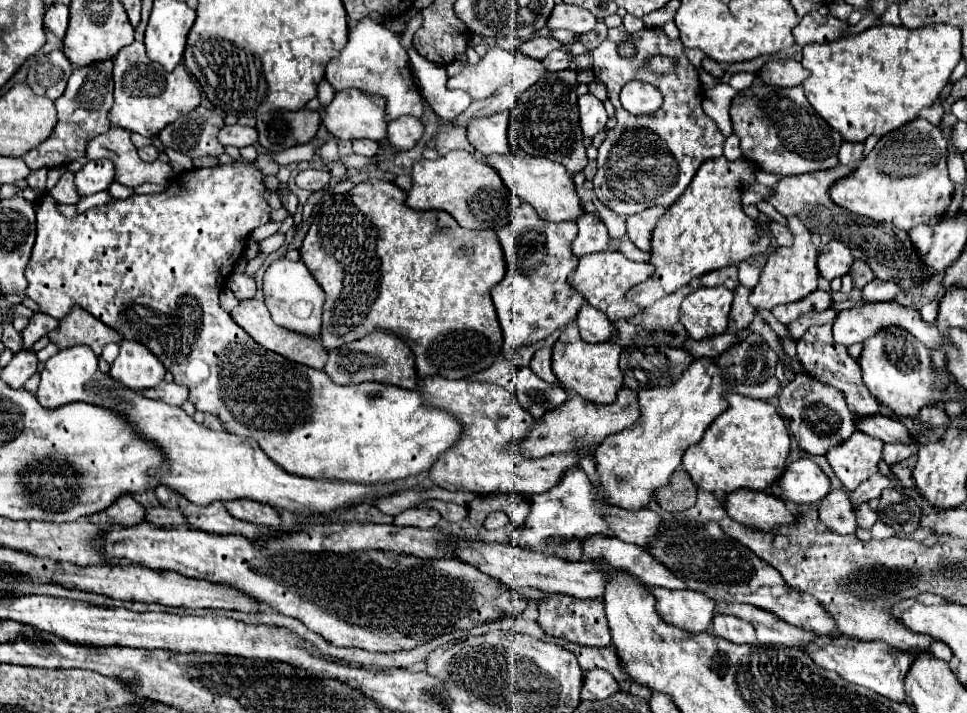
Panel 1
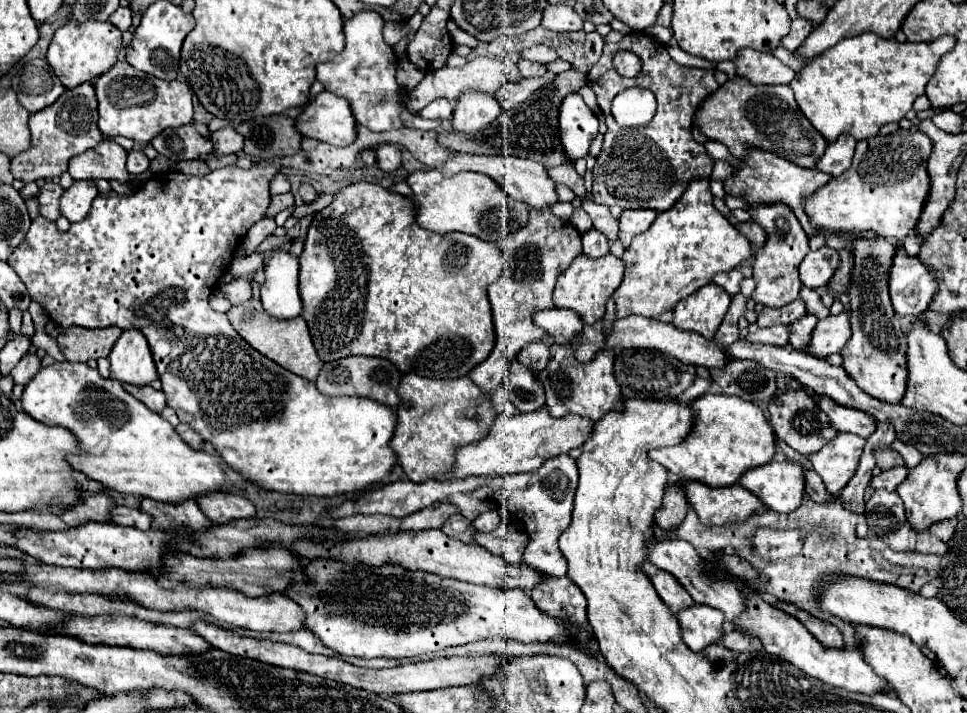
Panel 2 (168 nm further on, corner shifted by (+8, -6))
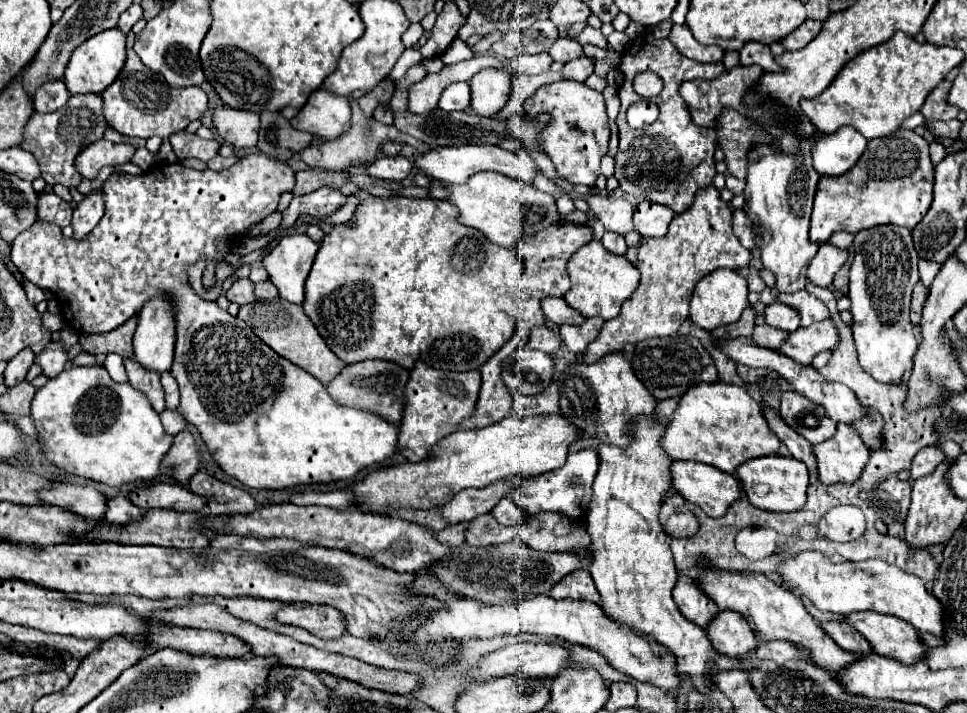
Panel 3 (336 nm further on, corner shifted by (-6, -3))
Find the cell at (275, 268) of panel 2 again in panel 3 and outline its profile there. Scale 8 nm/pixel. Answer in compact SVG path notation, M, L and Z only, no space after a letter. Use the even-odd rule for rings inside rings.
M288 234L262 258L262 264L270 274L270 282L278 288L280 298L292 304L304 302L304 282L318 248L320 246L306 234Z

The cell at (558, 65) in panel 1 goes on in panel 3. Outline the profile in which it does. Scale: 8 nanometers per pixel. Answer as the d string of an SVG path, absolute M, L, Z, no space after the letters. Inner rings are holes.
M548 52L534 54L534 56L522 54L510 62L510 66L520 74L542 74L550 70L550 64L552 64L552 58L548 56Z

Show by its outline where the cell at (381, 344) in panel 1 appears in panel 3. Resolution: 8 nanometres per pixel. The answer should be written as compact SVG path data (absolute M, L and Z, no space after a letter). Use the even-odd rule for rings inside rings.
M364 360L364 362L356 362L356 364L348 364L328 386L330 396L334 396L334 400L338 404L344 406L352 406L352 408L364 408L364 410L372 410L378 416L384 416L388 422L398 424L402 420L402 412L404 412L404 388L408 382L410 374L406 368L386 362L386 360Z

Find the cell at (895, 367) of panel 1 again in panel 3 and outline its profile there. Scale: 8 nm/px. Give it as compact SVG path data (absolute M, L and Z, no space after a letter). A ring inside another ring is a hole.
M890 224L862 230L854 236L854 262L850 266L850 292L852 302L852 332L858 350L860 366L878 382L884 384L902 384L904 376L912 370L912 358L916 354L916 336L910 322L910 294L918 280L918 254L912 242L912 236L906 228L892 228Z

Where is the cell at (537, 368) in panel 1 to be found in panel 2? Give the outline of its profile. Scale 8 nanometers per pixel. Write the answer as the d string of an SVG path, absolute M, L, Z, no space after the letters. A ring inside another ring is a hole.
M542 341L528 343L528 345L518 353L518 361L524 363L526 367L530 367L534 373L542 371L542 369L548 365L548 357L550 357L548 345L542 343Z

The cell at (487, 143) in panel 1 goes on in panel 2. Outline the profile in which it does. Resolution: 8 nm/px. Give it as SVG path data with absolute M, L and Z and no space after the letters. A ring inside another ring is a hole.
M464 91L456 101L452 125L466 135L476 135L486 125L490 125L490 121L494 121L500 111L502 109L494 95L486 95L482 91Z

